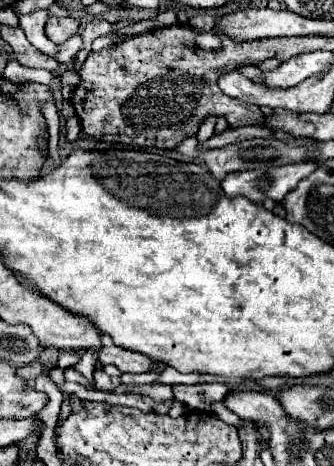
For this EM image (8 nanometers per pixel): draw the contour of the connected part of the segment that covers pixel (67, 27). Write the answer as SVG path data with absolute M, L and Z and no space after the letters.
M48 17L44 33L46 33L46 37L50 41L60 45L78 31L78 25L80 23L76 19L72 19L72 17Z

